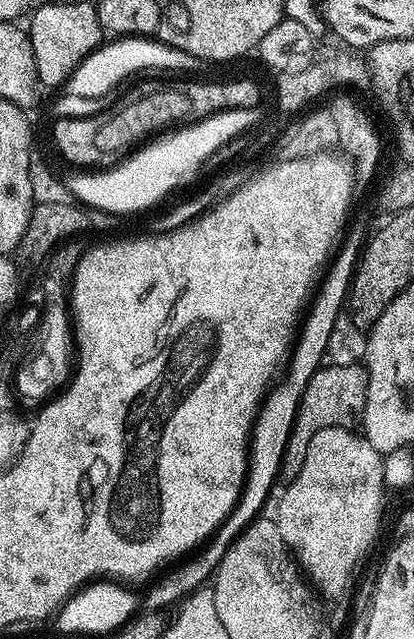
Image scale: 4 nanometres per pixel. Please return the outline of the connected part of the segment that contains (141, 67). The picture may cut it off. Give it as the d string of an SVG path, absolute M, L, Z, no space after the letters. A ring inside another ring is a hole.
M146 36L119 37L102 44L93 54L79 63L77 69L65 84L66 92L78 97L97 98L110 94L110 90L127 77L153 69L155 71L189 71L199 65L195 55L183 51L178 46L171 48ZM111 42L111 43L110 43Z

